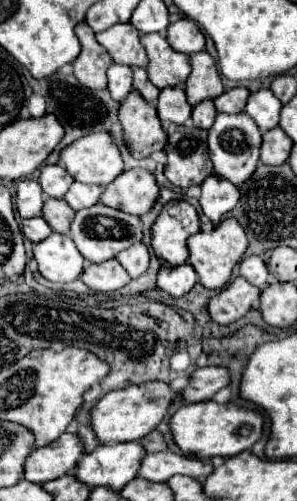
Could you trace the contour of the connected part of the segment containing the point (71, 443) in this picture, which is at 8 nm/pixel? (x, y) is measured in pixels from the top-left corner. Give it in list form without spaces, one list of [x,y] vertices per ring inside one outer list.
[[[64,433],[46,447],[34,449],[24,463],[24,479],[32,483],[46,483],[72,473],[78,457],[84,455],[76,433]]]

